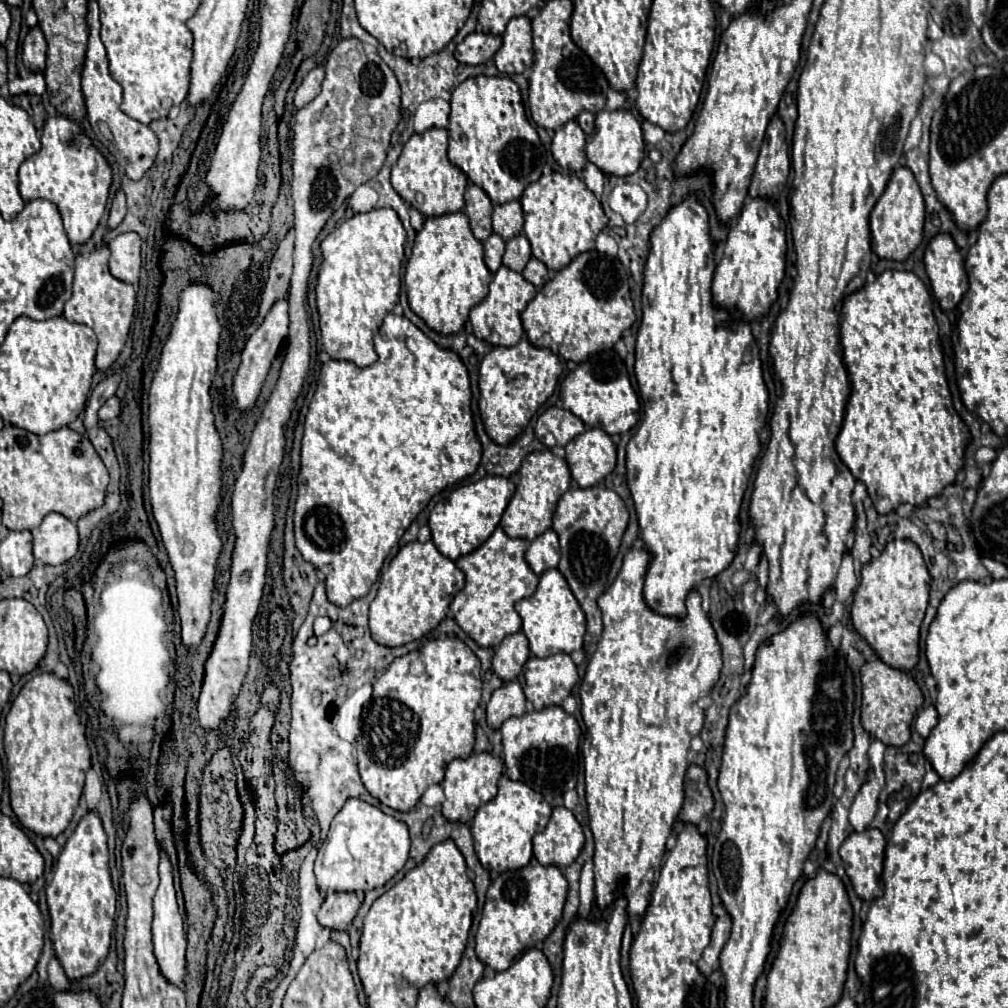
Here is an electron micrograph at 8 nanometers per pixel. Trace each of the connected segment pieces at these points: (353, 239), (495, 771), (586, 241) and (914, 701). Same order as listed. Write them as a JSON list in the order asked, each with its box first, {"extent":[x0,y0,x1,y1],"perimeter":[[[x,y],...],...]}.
[{"extent":[316,209,406,367],"perimeter":[[[372,209],[368,213],[356,213],[336,227],[320,245],[324,261],[320,265],[318,283],[316,283],[316,303],[320,313],[320,331],[324,351],[338,361],[352,361],[358,367],[372,365],[378,355],[374,351],[372,339],[380,329],[384,317],[398,303],[400,293],[400,269],[404,259],[404,241],[406,231],[394,209]]]},{"extent":[442,751,502,823],"perimeter":[[[484,751],[484,753],[472,753],[466,759],[454,759],[448,765],[446,777],[442,781],[442,787],[446,793],[446,799],[442,803],[444,817],[450,821],[462,821],[462,823],[472,821],[476,809],[496,797],[500,775],[502,775],[502,761],[492,753]]]},{"extent":[520,173,608,271],"perimeter":[[[550,173],[542,175],[534,185],[528,185],[520,197],[522,209],[524,209],[524,235],[528,237],[532,245],[532,255],[540,259],[548,269],[558,271],[564,269],[578,253],[594,249],[596,235],[602,227],[606,227],[608,219],[602,211],[600,201],[594,197],[594,193],[584,185],[582,179],[578,179],[574,173]]]},{"extent":[860,659,922,745],"perimeter":[[[880,659],[868,661],[860,669],[862,679],[862,725],[864,729],[874,737],[884,741],[886,745],[904,745],[910,739],[910,725],[918,709],[922,707],[922,691],[916,685],[916,681],[890,665],[886,665]]]}]

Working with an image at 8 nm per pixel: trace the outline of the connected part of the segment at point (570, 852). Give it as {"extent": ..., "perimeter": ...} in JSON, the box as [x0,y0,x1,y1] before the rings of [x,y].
{"extent":[532,807,584,867],"perimeter":[[[554,807],[544,831],[532,837],[534,855],[542,865],[568,867],[582,851],[584,833],[574,813],[566,807]]]}

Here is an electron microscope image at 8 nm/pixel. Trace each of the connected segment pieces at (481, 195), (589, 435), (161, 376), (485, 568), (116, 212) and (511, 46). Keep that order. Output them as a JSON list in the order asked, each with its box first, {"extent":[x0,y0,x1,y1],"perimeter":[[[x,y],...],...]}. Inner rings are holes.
[{"extent":[464,181,492,241],"perimeter":[[[470,181],[466,187],[466,193],[464,193],[464,199],[466,199],[464,213],[470,219],[470,229],[472,229],[474,237],[480,241],[486,241],[492,233],[492,201],[490,201],[490,197]]]},{"extent":[566,429,616,487],"perimeter":[[[588,429],[566,445],[566,461],[580,487],[602,481],[616,467],[616,445],[602,429]]]},{"extent":[148,281,222,655],"perimeter":[[[190,281],[178,295],[178,313],[170,329],[170,337],[162,347],[162,355],[150,385],[150,465],[148,465],[148,489],[154,519],[160,527],[164,547],[168,551],[172,569],[176,573],[176,591],[178,591],[178,613],[182,623],[182,645],[188,655],[196,653],[200,641],[206,635],[210,621],[212,593],[216,585],[216,563],[222,553],[222,539],[216,525],[220,491],[222,491],[222,441],[214,427],[214,413],[210,401],[210,385],[216,373],[216,355],[222,325],[216,317],[216,297],[210,285],[202,281]]]},{"extent":[450,527,538,647],"perimeter":[[[500,527],[472,553],[456,559],[458,569],[466,575],[466,585],[456,593],[450,609],[454,613],[456,623],[480,645],[480,647],[496,647],[506,635],[518,633],[522,627],[522,619],[516,613],[514,605],[530,597],[538,585],[538,575],[526,565],[524,553],[528,549],[526,539],[512,539]]]},{"extent":[106,191,126,231],"perimeter":[[[118,191],[118,193],[114,195],[112,207],[110,207],[110,215],[108,215],[106,229],[108,229],[108,231],[116,229],[116,227],[122,223],[124,215],[126,215],[126,197],[124,197],[124,193],[122,193],[122,191]]]},{"extent":[494,15,532,73],"perimeter":[[[526,15],[514,17],[506,25],[502,39],[504,43],[494,55],[494,63],[500,73],[524,73],[524,69],[532,67],[532,29]]]}]

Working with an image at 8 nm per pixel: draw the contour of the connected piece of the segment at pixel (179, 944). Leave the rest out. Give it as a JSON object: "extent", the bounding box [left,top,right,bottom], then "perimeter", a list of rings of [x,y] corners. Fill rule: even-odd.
{"extent":[152,849,186,989],"perimeter":[[[160,849],[160,865],[158,865],[160,885],[154,895],[154,919],[152,919],[152,939],[154,939],[154,955],[158,959],[158,965],[162,973],[180,989],[184,987],[184,975],[186,975],[186,937],[184,937],[184,921],[178,913],[176,903],[176,891],[172,883],[172,865],[168,861],[168,855]]]}

